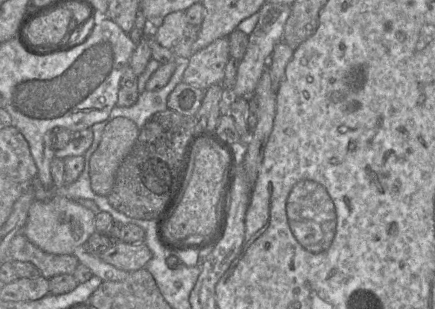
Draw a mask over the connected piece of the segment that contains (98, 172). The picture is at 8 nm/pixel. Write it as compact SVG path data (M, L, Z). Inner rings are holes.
M116 117L104 128L101 141L89 161L89 176L93 192L107 197L117 170L134 146L140 129L125 117Z

